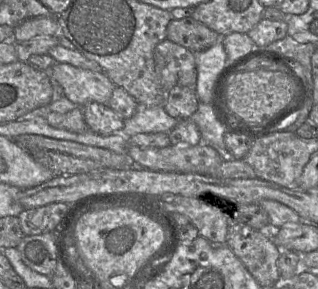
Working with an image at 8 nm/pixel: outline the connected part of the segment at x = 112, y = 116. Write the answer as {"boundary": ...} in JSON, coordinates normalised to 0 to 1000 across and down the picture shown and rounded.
{"boundary":[[[280,353],[252,370],[277,443],[305,464],[346,467],[390,436],[390,412],[340,360]]]}

